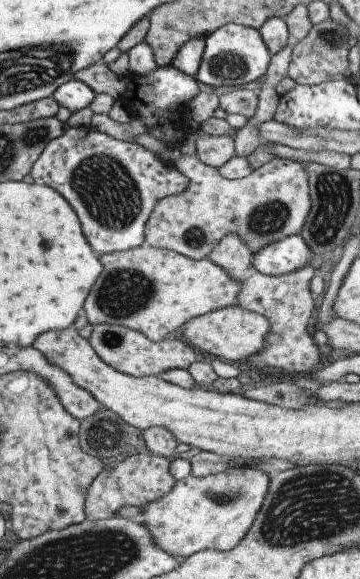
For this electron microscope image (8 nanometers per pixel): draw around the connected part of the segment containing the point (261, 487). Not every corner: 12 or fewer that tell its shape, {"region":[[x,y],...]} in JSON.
{"region":[[247,466],[177,480],[144,505],[153,545],[180,561],[227,551],[269,475]]}

